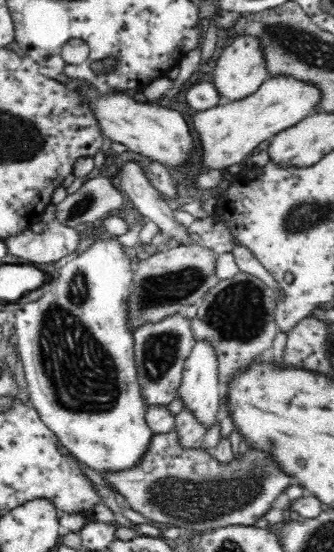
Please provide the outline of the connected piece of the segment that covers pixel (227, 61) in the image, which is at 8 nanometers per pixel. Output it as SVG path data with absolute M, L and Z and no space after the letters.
M244 35L236 37L232 44L222 51L211 74L214 78L212 85L216 87L218 97L220 97L219 102L229 103L242 100L256 92L264 84L264 81L268 79L266 63L264 63L262 49L258 44L260 44L258 39Z

